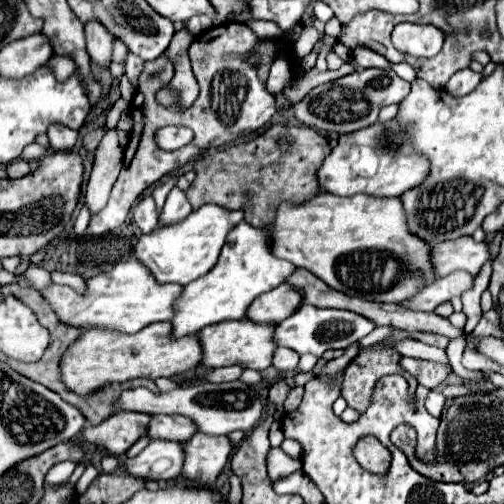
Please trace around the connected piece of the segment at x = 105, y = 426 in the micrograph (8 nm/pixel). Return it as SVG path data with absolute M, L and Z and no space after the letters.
M117 412L99 426L89 426L79 434L79 442L103 444L107 452L123 456L141 436L145 436L151 416L137 412Z

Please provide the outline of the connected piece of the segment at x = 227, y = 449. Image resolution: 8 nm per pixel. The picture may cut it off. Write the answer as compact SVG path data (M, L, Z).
M195 434L185 444L185 466L183 474L199 480L203 486L213 486L225 462L235 450L229 436L205 436Z

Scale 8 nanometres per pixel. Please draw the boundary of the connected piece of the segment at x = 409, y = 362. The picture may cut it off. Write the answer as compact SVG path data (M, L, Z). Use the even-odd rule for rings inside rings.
M401 358L401 366L413 374L421 386L433 390L437 386L441 386L447 378L447 368L441 364L433 364L433 362L425 362L425 360L415 360L415 358Z

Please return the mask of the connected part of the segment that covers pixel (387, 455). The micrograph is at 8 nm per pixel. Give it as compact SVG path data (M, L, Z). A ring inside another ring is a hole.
M373 436L361 438L353 450L353 456L367 472L373 472L379 476L385 476L391 464L391 452L387 452L387 448Z

